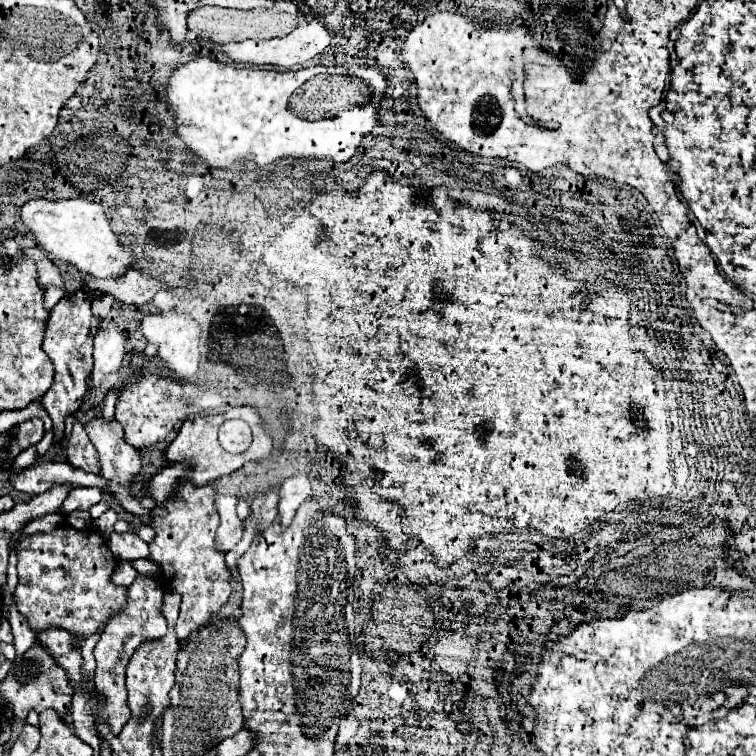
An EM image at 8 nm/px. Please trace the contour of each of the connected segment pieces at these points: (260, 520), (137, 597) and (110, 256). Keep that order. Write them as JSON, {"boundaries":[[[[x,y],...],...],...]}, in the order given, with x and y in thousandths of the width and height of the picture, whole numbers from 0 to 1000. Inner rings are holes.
{"boundaries":[[[[369,644],[358,647],[351,655],[343,655],[335,668],[332,668],[332,681],[324,687],[324,702],[321,702],[321,713],[313,718],[313,724],[308,729],[300,731],[300,742],[313,742],[332,721],[332,716],[337,710],[345,708],[345,702],[351,697],[356,697],[364,689],[366,681],[366,660],[369,660]]],[[[181,761],[181,766],[171,774],[171,798],[160,813],[152,813],[139,827],[131,851],[126,853],[126,909],[128,914],[142,922],[142,935],[134,940],[134,948],[142,954],[149,970],[160,967],[160,962],[171,951],[168,935],[168,911],[165,911],[165,882],[176,866],[176,861],[192,845],[210,845],[221,837],[221,821],[216,813],[216,779],[205,771],[205,766]]],[[[41,263],[28,274],[30,300],[46,311],[49,321],[70,340],[94,348],[110,364],[123,366],[155,366],[176,353],[179,340],[171,327],[163,327],[147,303],[147,295],[134,271],[115,263],[62,266]]]]}

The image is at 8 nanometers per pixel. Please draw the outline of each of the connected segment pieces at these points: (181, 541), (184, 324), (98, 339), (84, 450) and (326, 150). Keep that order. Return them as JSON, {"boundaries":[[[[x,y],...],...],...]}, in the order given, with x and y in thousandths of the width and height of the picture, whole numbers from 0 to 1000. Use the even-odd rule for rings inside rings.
{"boundaries":[[[[213,620],[192,644],[192,655],[205,663],[200,673],[200,694],[205,710],[197,716],[197,742],[213,750],[213,774],[218,782],[239,787],[237,803],[237,848],[266,835],[276,819],[290,811],[306,787],[300,771],[298,731],[287,726],[284,702],[290,679],[284,673],[282,644],[239,644],[231,647],[237,623]]],[[[202,414],[187,425],[187,440],[194,454],[208,456],[208,472],[216,485],[231,493],[237,501],[253,501],[263,491],[263,427],[239,414]]],[[[144,430],[142,438],[131,435],[131,440],[126,443],[126,462],[123,462],[126,485],[120,493],[126,515],[134,509],[134,501],[160,488],[163,472],[165,472],[165,448],[160,443],[160,435],[155,435],[152,430]]],[[[99,557],[89,583],[89,610],[99,618],[107,618],[110,623],[131,626],[131,607],[126,589],[115,581],[115,573],[110,573],[110,562],[104,557]]],[[[276,75],[255,78],[226,94],[218,136],[231,152],[234,181],[250,194],[250,200],[274,216],[279,224],[306,226],[321,218],[353,221],[369,210],[435,210],[440,216],[459,213],[475,194],[478,181],[499,165],[499,139],[491,134],[491,110],[504,110],[504,120],[512,118],[509,99],[496,89],[475,89],[475,110],[462,107],[456,89],[406,89],[396,94],[351,94],[351,91],[324,91],[287,83]],[[390,136],[390,144],[382,142]]]]}

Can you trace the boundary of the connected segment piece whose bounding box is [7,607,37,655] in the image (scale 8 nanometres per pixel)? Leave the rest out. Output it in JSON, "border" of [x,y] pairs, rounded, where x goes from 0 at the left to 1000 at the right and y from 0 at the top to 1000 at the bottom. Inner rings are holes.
{"border":[[[20,803],[12,806],[9,819],[12,819],[12,824],[15,824],[17,843],[20,843],[20,845],[17,845],[17,856],[20,856],[22,866],[30,866],[33,861],[38,861],[38,858],[46,853],[49,843],[44,843],[44,835],[38,835],[38,827],[33,824],[33,819],[28,819],[28,811],[25,811]]]}

